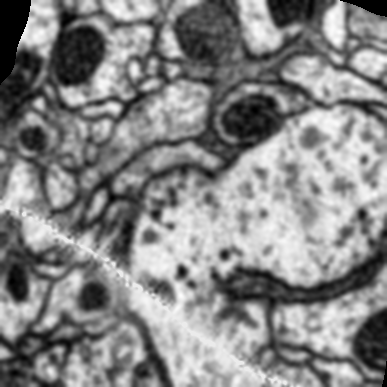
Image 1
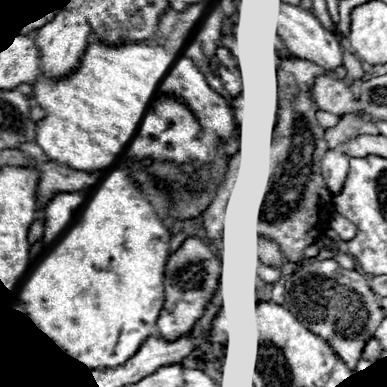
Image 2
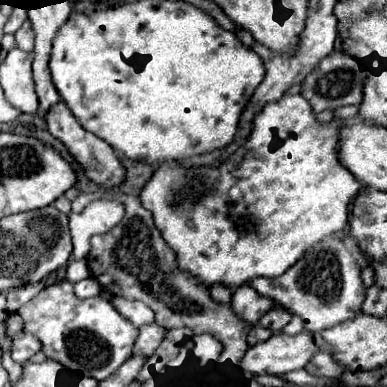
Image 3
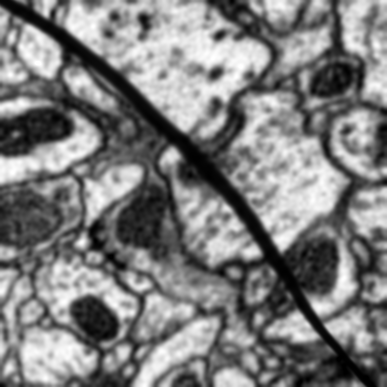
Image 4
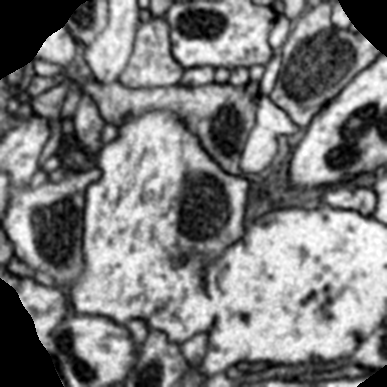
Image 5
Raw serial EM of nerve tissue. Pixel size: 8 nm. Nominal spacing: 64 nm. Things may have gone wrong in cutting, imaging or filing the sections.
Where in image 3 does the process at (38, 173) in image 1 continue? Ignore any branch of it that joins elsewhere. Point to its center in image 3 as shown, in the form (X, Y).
(279, 355)

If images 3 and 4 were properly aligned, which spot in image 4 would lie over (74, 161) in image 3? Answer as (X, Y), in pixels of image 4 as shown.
(93, 125)

